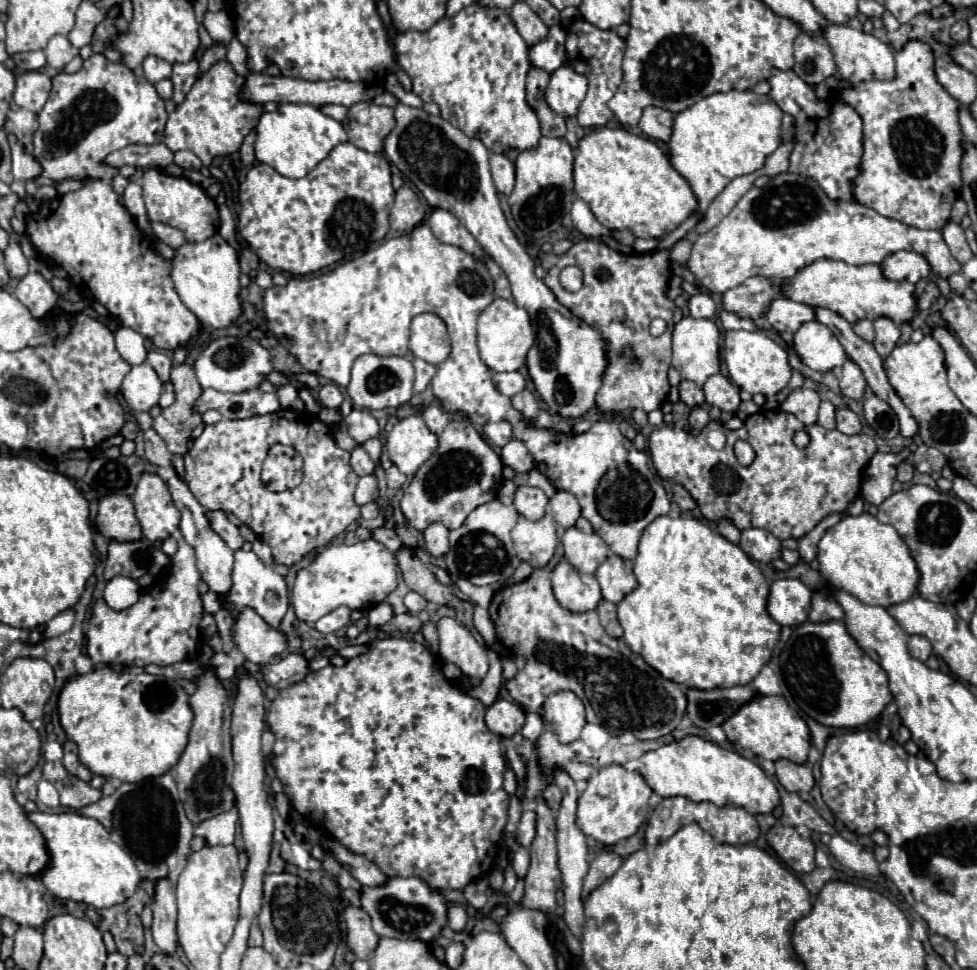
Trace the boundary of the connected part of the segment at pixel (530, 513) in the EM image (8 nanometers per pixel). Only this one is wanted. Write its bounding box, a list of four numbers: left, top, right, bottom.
[513,485,549,521]

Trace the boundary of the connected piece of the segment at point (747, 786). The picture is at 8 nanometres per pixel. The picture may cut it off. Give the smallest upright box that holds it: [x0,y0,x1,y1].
[641,735,779,815]

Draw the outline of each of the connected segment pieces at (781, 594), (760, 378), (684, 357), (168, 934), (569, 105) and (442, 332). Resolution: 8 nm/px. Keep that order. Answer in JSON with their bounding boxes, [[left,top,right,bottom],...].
[[767,579,813,625],[723,331,791,397],[673,317,719,385],[151,877,177,953],[545,65,589,117],[409,313,451,365]]

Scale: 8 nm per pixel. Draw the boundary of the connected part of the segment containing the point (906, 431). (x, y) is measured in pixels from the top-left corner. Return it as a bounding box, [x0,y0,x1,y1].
[888,393,918,437]

